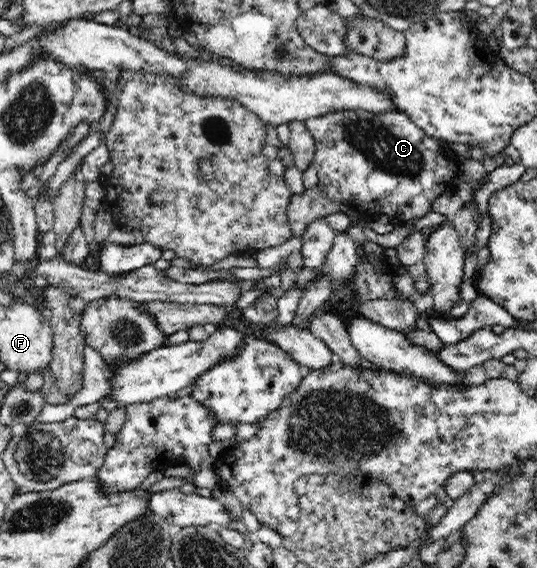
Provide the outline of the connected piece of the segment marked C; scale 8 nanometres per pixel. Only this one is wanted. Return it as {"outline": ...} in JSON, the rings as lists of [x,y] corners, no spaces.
{"outline":[[[361,109],[332,111],[304,121],[315,142],[315,159],[312,161],[320,183],[327,197],[362,216],[378,213],[390,218],[399,213],[399,221],[419,219],[431,211],[432,201],[442,193],[456,191],[459,174],[456,153],[453,153],[442,140],[427,135],[402,111],[372,114]]]}

